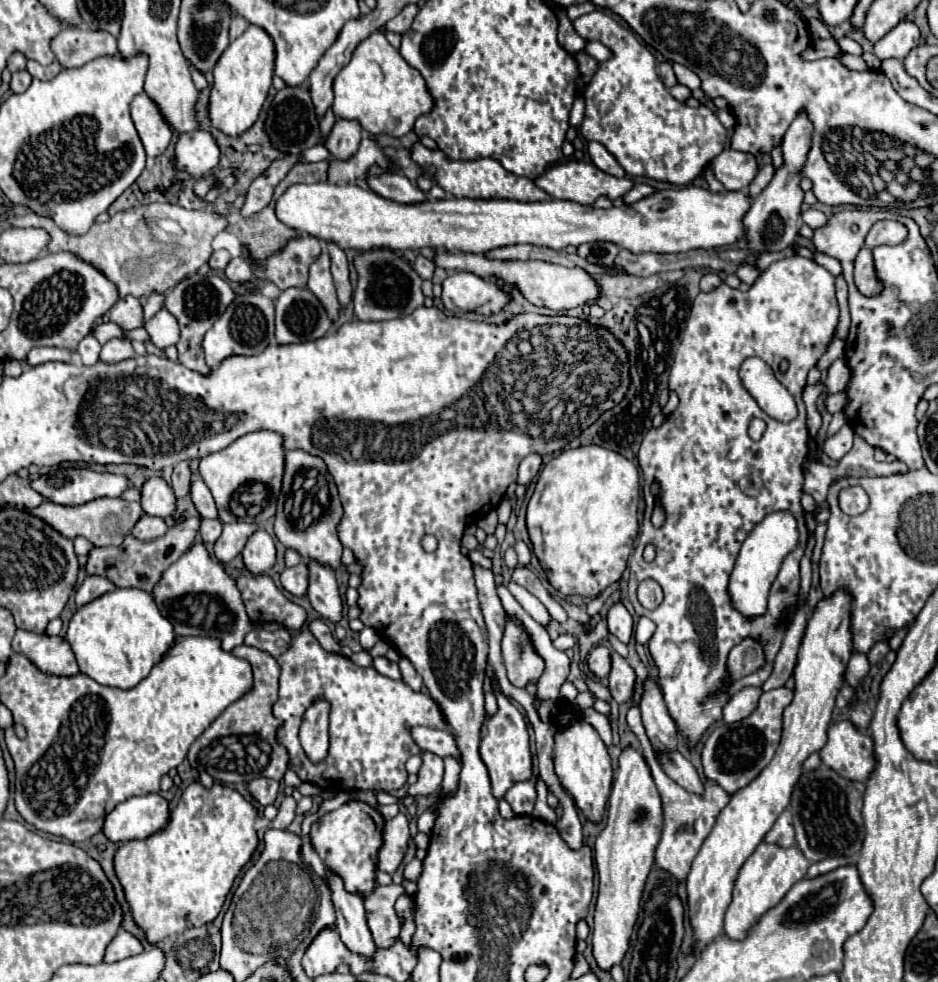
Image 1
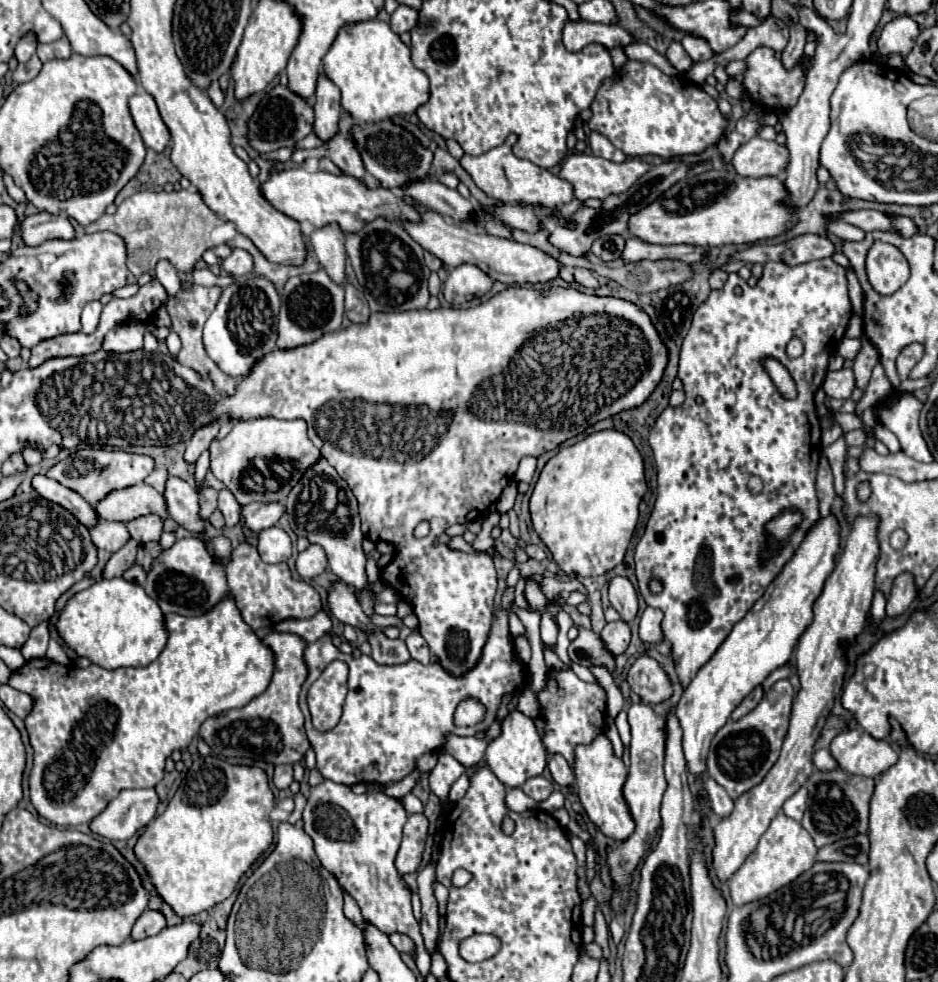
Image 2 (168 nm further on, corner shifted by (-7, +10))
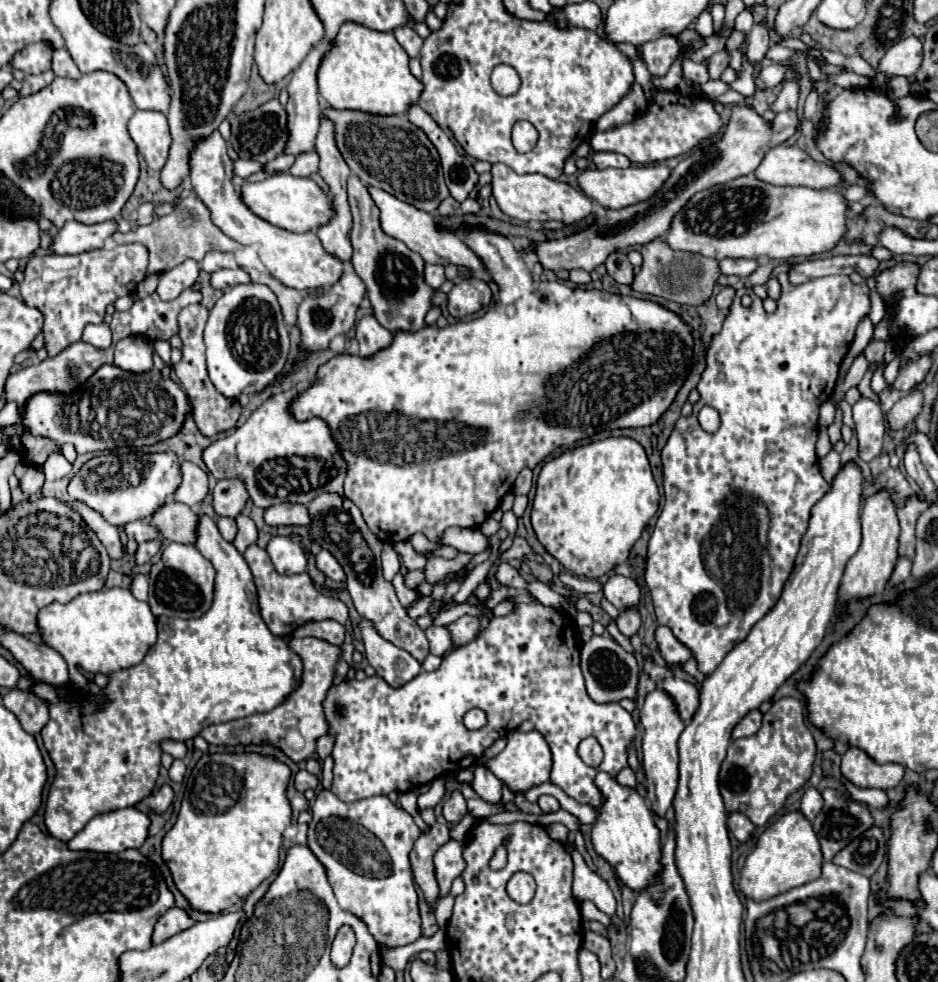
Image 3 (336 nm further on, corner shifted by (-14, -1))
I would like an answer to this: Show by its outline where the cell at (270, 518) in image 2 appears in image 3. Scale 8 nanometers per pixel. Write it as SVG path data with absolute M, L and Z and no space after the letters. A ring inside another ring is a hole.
M284 502L270 506L266 510L264 520L270 526L308 526L312 522L312 516L308 512L308 506Z

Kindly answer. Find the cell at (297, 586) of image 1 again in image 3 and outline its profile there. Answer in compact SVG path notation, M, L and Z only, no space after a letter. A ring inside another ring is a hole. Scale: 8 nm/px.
M320 550L320 554L316 554L316 566L332 580L336 582L344 582L346 574L342 570L342 566L338 564L338 560L328 552L328 550Z

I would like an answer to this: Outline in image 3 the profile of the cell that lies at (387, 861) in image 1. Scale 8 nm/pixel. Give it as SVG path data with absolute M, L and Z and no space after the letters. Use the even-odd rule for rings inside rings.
M434 808L420 810L420 816L424 818L426 824L430 824L430 832L422 834L416 840L416 844L412 848L412 854L410 854L410 862L412 862L414 880L420 886L420 890L426 890L424 898L426 898L430 910L434 912L434 904L436 904L436 898L438 898L438 882L436 882L436 876L434 876L432 858L434 858L436 850L450 840L450 832L448 832L448 826L436 822Z

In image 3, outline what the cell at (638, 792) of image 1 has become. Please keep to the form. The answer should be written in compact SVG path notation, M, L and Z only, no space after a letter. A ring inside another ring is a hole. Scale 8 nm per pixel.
M656 688L646 696L646 702L640 710L640 720L644 724L644 738L642 738L644 760L642 760L642 764L644 764L644 770L646 770L648 800L652 802L652 812L656 812L658 816L664 816L668 812L668 808L672 806L672 798L674 798L676 786L678 786L676 742L680 738L680 732L684 730L684 722L678 716L676 702L662 688Z

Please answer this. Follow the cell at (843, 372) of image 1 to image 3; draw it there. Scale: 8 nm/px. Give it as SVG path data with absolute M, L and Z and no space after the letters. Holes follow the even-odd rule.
M862 398L852 406L852 417L856 422L856 436L860 442L860 458L870 462L882 452L884 444L884 414L876 402Z

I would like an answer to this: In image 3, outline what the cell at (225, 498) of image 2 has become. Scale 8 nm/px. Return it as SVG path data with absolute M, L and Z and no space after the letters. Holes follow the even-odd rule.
M242 514L236 518L236 522L238 522L238 534L236 534L234 546L240 554L244 554L244 550L258 540L258 528L248 516L242 516Z

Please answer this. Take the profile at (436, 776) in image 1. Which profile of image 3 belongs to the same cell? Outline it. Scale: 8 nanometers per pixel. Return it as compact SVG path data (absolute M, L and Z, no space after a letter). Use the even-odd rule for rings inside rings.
M452 792L452 794L446 796L446 800L444 800L444 818L446 818L446 822L458 824L464 818L466 812L468 812L466 810L466 800L460 792Z

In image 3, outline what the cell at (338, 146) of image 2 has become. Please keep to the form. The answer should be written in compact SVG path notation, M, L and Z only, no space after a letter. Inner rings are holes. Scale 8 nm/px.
M350 176L348 180L348 202L354 216L354 226L350 234L354 246L352 266L356 274L366 282L368 298L374 308L374 318L392 334L400 330L416 332L424 328L424 316L430 310L430 300L434 294L434 290L424 282L424 260L400 240L388 238L380 230L376 204L368 194L366 184L362 184L356 176Z

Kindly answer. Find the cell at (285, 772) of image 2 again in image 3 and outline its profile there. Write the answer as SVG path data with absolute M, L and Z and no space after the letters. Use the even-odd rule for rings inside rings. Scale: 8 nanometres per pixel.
M300 770L300 772L296 774L296 778L294 778L294 786L296 786L298 792L306 792L308 788L316 788L318 782L320 782L318 776L314 776L314 774L306 772L306 770Z

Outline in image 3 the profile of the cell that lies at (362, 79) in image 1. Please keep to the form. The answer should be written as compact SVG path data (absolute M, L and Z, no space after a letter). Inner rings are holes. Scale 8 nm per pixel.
M346 22L340 26L332 48L322 56L318 68L318 92L326 100L328 106L336 106L338 110L364 110L370 114L406 114L412 102L418 102L422 82L418 82L408 70L408 54L396 42L392 32L370 30L358 22Z

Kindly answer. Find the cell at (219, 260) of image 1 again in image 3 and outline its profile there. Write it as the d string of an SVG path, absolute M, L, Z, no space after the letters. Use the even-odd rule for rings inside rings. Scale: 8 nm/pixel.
M212 252L212 254L206 254L204 260L202 260L202 268L204 272L216 272L220 268L236 268L236 260L234 260L234 254L230 252Z

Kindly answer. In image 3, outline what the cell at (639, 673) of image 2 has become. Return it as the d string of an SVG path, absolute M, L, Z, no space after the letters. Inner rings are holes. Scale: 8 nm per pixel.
M668 676L662 684L662 688L672 694L676 706L678 706L678 714L680 718L688 724L694 716L694 712L698 710L698 704L700 704L700 692L698 688L692 684L692 682L686 682L686 680L680 680L676 676Z

